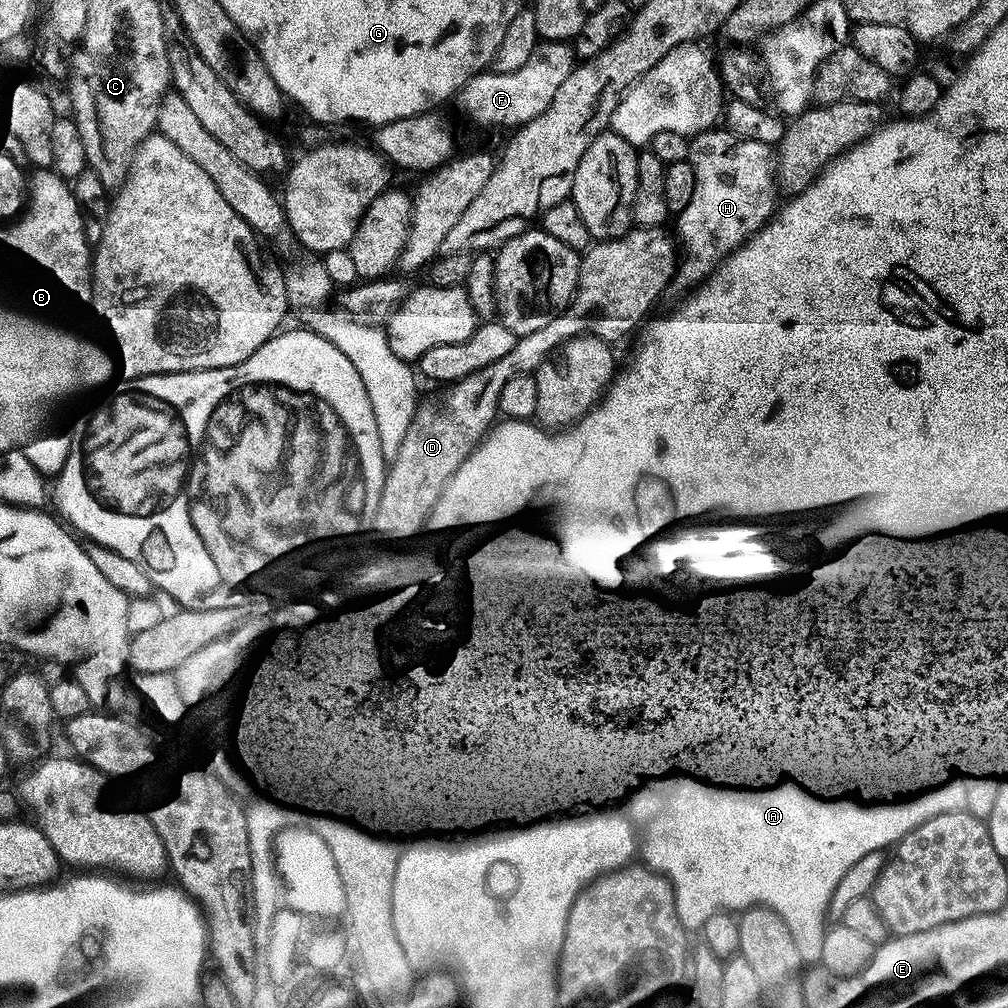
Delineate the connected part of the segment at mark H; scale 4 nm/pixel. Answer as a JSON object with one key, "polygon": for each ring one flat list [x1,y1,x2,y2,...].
{"polygon":[[709,130,692,140,690,163,698,178,698,190,678,218,678,244,682,249,678,280,688,290,703,284,732,253,774,219,778,211,776,161,773,145,750,142,727,130]]}

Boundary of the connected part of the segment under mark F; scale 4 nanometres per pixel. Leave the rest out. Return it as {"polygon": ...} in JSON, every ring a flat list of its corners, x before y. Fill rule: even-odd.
{"polygon":[[541,42,534,58,518,70,518,74,481,74,465,84,458,93,464,112,480,128,512,128,519,130,534,122,554,102,554,94,562,90,566,78,578,67,576,49,571,43]]}

